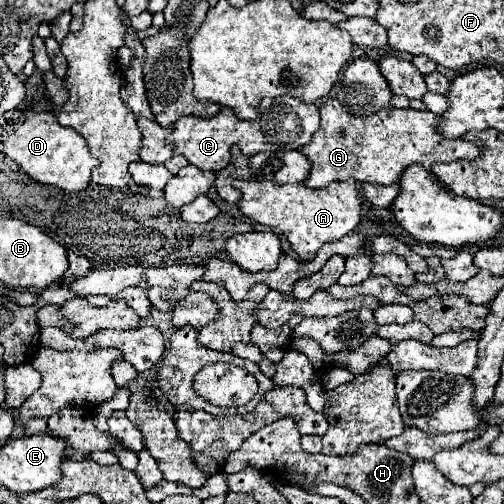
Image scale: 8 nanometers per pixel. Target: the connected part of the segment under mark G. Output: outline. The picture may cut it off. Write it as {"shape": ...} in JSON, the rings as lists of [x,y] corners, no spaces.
{"shape":[[[326,100],[320,106],[320,128],[318,132],[312,136],[310,144],[302,146],[300,152],[312,160],[310,164],[310,176],[304,180],[304,184],[308,188],[324,188],[330,182],[336,180],[348,180],[354,178],[356,182],[370,182],[370,184],[394,184],[398,182],[402,170],[408,164],[422,164],[426,170],[430,170],[430,166],[434,162],[454,162],[454,160],[474,160],[478,156],[478,148],[474,148],[472,142],[462,142],[462,140],[446,140],[442,138],[442,134],[438,132],[438,120],[440,116],[432,114],[432,112],[420,112],[420,110],[382,110],[370,116],[354,116],[346,110],[340,108],[338,100]]]}

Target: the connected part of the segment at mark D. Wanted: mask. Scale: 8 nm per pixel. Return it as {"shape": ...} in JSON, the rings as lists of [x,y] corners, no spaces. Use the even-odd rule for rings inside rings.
{"shape":[[[40,112],[28,118],[6,140],[6,156],[12,158],[30,178],[42,184],[52,184],[64,192],[80,192],[90,184],[92,168],[98,160],[90,154],[86,140],[72,128],[58,124],[52,112]]]}

